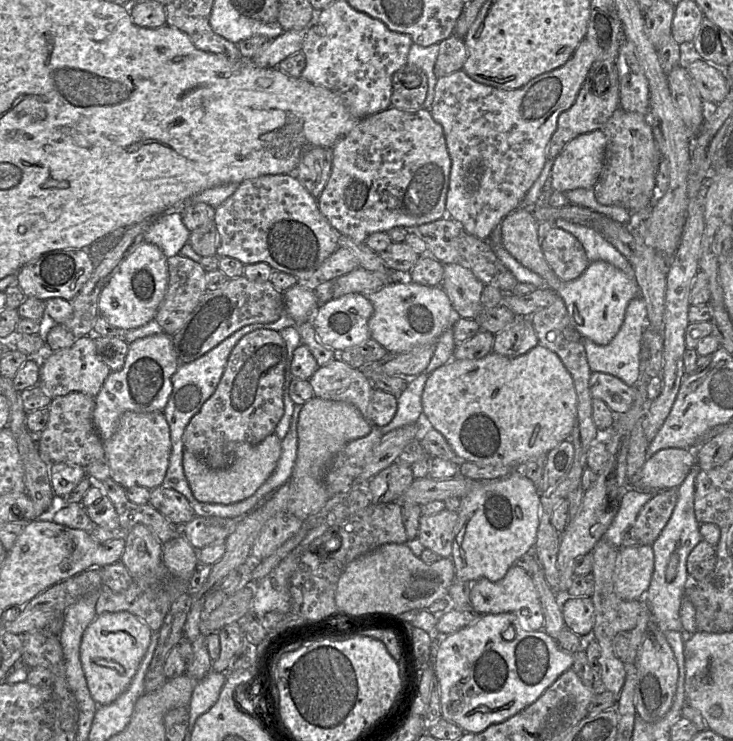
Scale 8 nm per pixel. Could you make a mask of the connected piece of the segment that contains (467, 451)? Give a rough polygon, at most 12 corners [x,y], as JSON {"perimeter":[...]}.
{"perimeter":[[538,344],[429,374],[459,461],[521,469],[570,439],[571,374]]}

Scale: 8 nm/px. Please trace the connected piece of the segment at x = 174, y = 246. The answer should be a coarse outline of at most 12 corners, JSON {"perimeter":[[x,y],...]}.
{"perimeter":[[179,210],[154,218],[144,233],[166,258],[188,243]]}

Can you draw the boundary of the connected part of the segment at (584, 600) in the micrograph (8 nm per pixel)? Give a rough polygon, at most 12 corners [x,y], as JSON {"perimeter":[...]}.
{"perimeter":[[569,597],[561,607],[565,626],[578,636],[592,632],[591,597]]}

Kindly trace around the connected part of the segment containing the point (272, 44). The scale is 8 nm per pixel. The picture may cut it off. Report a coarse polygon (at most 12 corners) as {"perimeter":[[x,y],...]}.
{"perimeter":[[305,30],[270,39],[250,58],[259,68],[275,68],[300,52]]}

